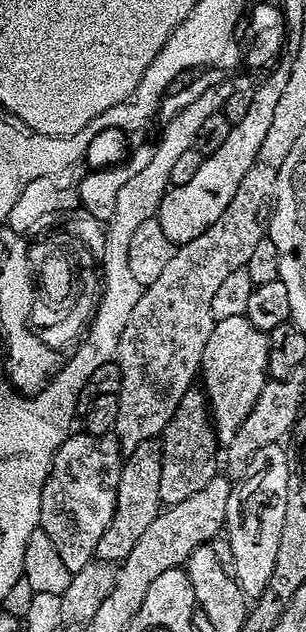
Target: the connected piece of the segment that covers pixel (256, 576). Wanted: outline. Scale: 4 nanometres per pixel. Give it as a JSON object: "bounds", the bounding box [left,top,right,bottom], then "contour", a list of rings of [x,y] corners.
{"bounds":[224,457,290,597],"contour":[[[290,457],[283,459],[283,486],[271,486],[267,490],[267,510],[235,510],[231,514],[231,502],[226,504],[224,531],[233,553],[234,578],[246,597],[259,597],[272,575],[277,558],[278,541],[281,540],[281,527],[284,524],[285,504],[288,503],[288,472]]]}

